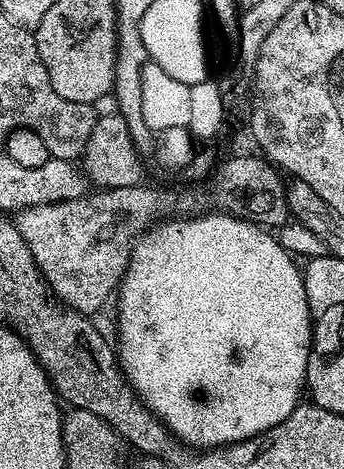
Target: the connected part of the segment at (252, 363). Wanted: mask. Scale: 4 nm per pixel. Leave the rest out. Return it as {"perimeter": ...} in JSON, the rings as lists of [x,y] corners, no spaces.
{"perimeter":[[[212,211],[208,213],[208,217],[193,216],[191,219],[170,219],[165,223],[155,224],[146,230],[141,237],[133,242],[130,251],[130,266],[126,268],[126,274],[122,276],[122,283],[116,290],[116,302],[118,301],[118,343],[116,341],[116,354],[118,357],[118,366],[122,369],[122,374],[130,382],[130,386],[134,388],[138,398],[141,399],[146,406],[161,419],[166,428],[187,447],[197,447],[199,450],[216,449],[220,445],[231,445],[237,441],[246,441],[250,437],[255,437],[261,433],[266,433],[272,427],[279,425],[284,419],[288,419],[288,415],[292,415],[292,411],[300,404],[301,393],[304,393],[306,384],[306,368],[308,367],[308,359],[310,358],[310,350],[312,348],[312,326],[310,323],[310,308],[308,307],[308,299],[304,291],[304,283],[302,282],[302,273],[294,264],[295,258],[282,248],[282,244],[278,242],[277,236],[273,232],[267,231],[263,226],[240,217],[231,217],[229,213],[221,211]]]}

